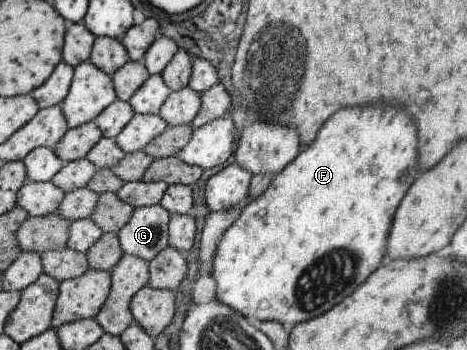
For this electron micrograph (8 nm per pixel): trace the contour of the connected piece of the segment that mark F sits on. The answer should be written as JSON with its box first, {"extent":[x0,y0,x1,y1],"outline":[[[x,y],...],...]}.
{"extent":[211,104,419,328],"outline":[[[371,104],[371,106],[339,108],[335,114],[331,114],[323,122],[323,126],[317,130],[315,140],[309,146],[305,146],[303,150],[299,150],[283,170],[276,172],[267,189],[248,205],[245,205],[238,217],[223,231],[211,262],[211,278],[216,284],[215,298],[249,320],[275,321],[287,328],[327,312],[333,304],[336,305],[345,296],[349,296],[379,266],[381,258],[386,254],[388,234],[394,212],[403,198],[405,190],[409,188],[409,184],[413,182],[413,178],[417,174],[419,174],[417,130],[403,106]]]}

